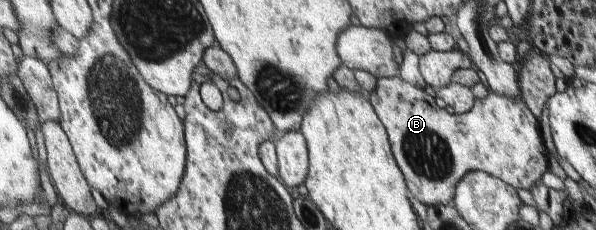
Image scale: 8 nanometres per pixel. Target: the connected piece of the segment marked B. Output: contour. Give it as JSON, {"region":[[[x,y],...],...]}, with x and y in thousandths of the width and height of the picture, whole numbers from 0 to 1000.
{"region":[[[669,326],[636,335],[619,430],[651,565],[688,835],[715,896],[760,891],[763,826],[787,748],[814,743],[888,830],[919,739],[904,517],[876,426],[861,435],[820,396],[815,426],[797,426],[794,478],[757,496],[730,457],[720,387],[700,383]]]}

